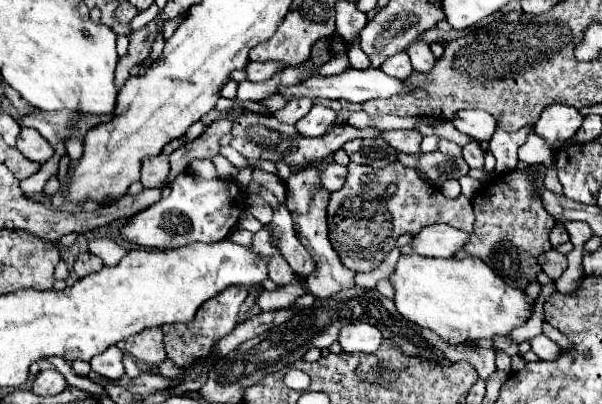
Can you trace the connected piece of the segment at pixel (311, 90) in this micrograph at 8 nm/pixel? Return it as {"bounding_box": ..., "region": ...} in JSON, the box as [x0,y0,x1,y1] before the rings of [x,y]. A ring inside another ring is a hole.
{"bounding_box":[276,69,406,103],"region":[[[346,69],[342,75],[332,75],[332,77],[322,77],[322,75],[312,75],[310,79],[304,79],[298,83],[298,87],[286,87],[286,91],[276,91],[278,95],[288,95],[288,97],[308,97],[308,99],[346,99],[350,103],[364,103],[368,99],[380,99],[380,95],[392,97],[396,93],[402,93],[406,87],[400,79],[394,79],[386,75],[382,69]]]}

